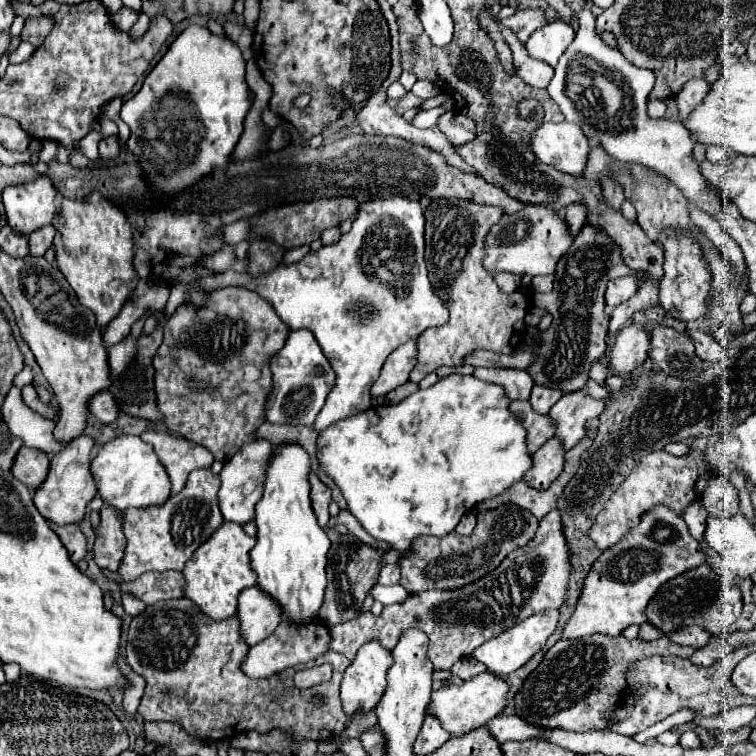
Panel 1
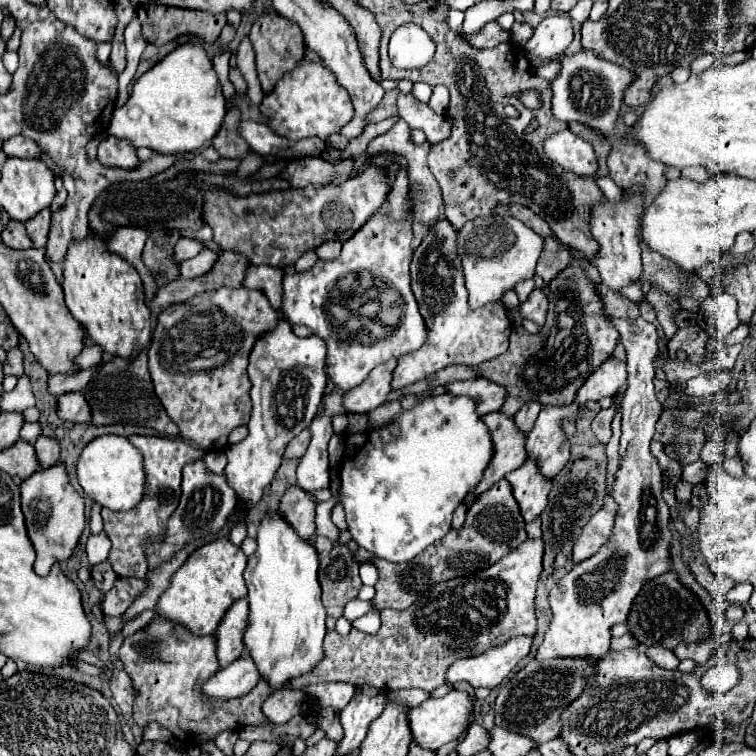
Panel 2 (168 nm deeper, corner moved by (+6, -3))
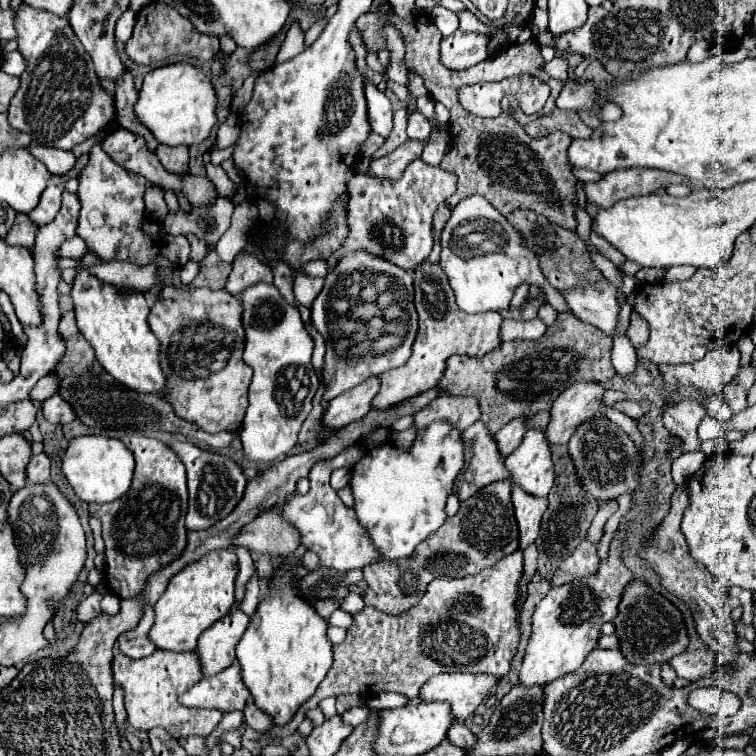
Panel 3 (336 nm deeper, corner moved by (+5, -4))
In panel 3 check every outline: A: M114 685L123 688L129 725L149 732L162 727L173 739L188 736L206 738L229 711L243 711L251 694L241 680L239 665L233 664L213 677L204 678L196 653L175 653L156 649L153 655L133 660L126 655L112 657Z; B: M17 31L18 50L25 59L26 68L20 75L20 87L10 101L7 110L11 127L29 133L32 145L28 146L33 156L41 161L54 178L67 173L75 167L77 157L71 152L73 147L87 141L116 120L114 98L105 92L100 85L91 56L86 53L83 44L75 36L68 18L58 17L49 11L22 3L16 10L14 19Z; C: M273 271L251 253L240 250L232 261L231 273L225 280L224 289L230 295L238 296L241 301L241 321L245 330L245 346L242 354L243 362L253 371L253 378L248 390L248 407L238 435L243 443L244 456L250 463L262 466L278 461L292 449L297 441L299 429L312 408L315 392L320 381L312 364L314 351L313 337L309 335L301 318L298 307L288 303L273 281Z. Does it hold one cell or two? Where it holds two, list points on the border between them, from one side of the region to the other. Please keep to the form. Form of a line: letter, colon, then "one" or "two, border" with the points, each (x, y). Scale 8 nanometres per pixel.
A: two, border (204, 678), (183, 692), (178, 700), (185, 707), (210, 707), (224, 713)
B: two, border (32, 144), (51, 146), (70, 150)
C: two, border (271, 282), (258, 281), (246, 287), (237, 295)

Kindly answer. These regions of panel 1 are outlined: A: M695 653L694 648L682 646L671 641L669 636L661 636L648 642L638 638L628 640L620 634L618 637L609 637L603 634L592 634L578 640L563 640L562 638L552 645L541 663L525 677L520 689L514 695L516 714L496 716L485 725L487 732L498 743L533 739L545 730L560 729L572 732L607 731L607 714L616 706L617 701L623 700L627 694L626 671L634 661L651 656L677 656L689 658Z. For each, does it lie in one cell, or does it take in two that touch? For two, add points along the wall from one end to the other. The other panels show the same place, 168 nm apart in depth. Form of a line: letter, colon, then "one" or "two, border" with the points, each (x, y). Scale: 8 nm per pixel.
A: two, border (514, 715), (519, 716), (536, 727), (545, 729)

